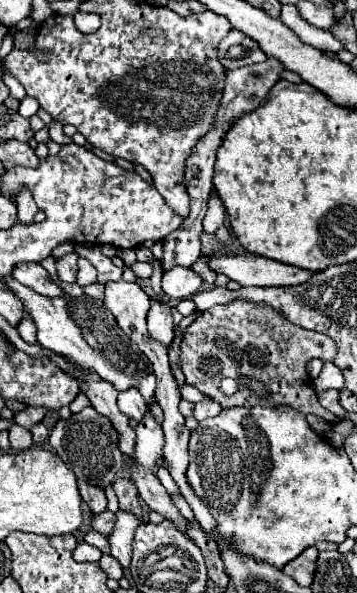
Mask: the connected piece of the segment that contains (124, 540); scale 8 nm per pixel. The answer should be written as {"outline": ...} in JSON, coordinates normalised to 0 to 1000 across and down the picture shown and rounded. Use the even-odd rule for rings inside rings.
{"outline":[[[333,862],[328,865],[328,882],[317,899],[305,902],[305,916],[311,916],[311,936],[339,949],[339,956],[361,956],[367,949],[367,916],[373,916],[373,899],[378,889],[395,879],[384,879],[384,872],[373,872],[367,865]]]}

